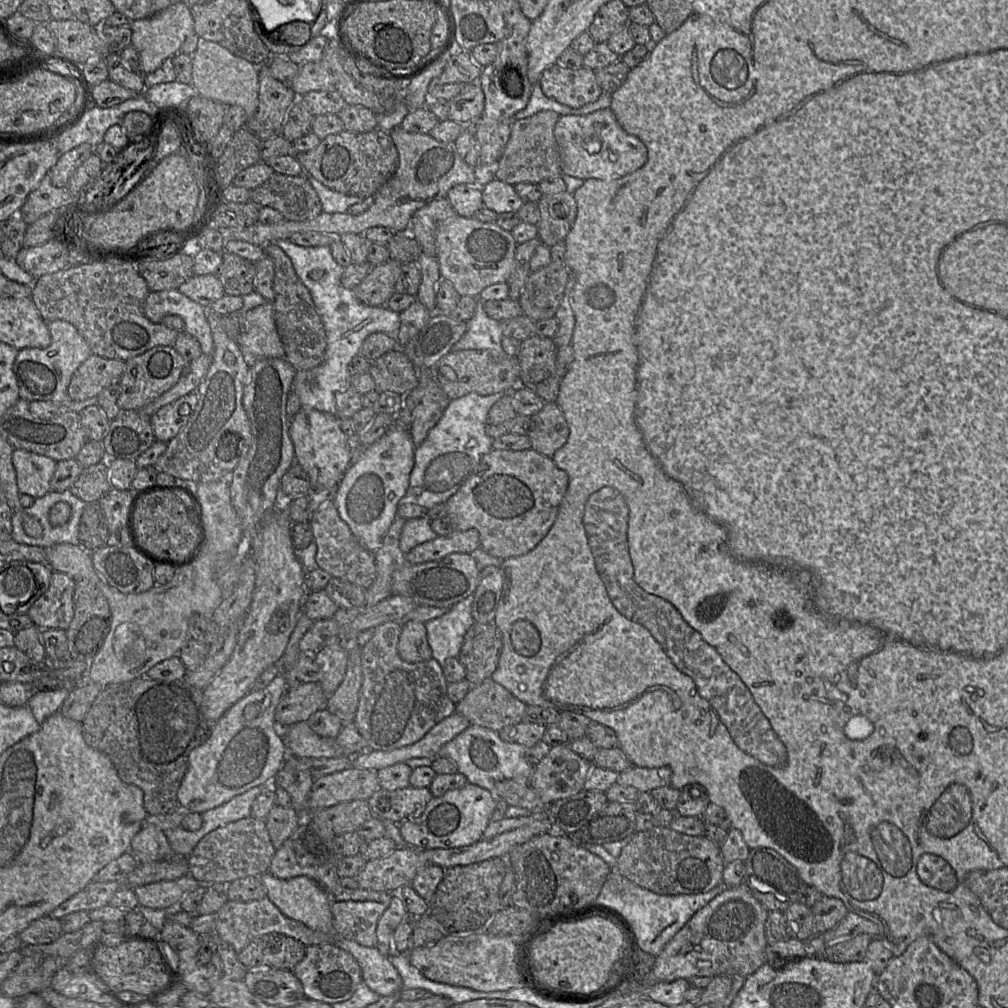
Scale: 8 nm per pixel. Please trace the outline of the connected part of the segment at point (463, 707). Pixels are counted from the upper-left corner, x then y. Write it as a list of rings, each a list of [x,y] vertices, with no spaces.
[[[488,678],[477,685],[472,685],[467,695],[456,703],[455,713],[467,718],[471,724],[499,732],[506,726],[521,723],[526,708],[527,705],[505,687]]]

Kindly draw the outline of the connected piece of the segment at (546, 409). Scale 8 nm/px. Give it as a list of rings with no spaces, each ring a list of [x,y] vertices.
[[[545,402],[541,411],[531,417],[528,438],[531,449],[552,458],[569,437],[569,427],[556,403]]]

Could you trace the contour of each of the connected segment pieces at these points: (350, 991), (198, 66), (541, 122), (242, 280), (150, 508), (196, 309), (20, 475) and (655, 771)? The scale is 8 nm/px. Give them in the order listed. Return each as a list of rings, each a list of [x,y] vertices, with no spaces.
[[[333,943],[306,946],[304,959],[292,972],[301,982],[307,999],[330,1005],[349,1000],[363,982],[361,968],[355,958]]]
[[[199,37],[196,51],[192,57],[192,82],[198,95],[219,101],[227,106],[241,106],[248,117],[258,106],[259,67],[232,54],[219,44]]]
[[[544,110],[528,118],[511,122],[510,138],[493,177],[515,185],[521,182],[538,184],[546,178],[560,176],[560,153],[554,136],[554,127],[560,116],[554,111]]]
[[[222,252],[223,261],[215,274],[225,295],[244,296],[254,292],[255,263],[236,254]]]
[[[161,490],[145,494],[137,502],[132,525],[139,547],[148,554],[178,561],[187,557],[197,545],[199,523],[189,496],[181,490]]]
[[[177,289],[156,293],[158,293],[159,301],[165,315],[179,316],[184,321],[183,331],[197,339],[203,354],[212,355],[214,342],[207,320],[207,308],[194,302]]]
[[[15,449],[12,462],[20,494],[28,494],[36,499],[51,491],[50,481],[57,461],[28,450]]]
[[[633,766],[618,773],[617,784],[635,787],[640,792],[650,793],[651,790],[669,786],[672,770],[668,766],[646,768]]]

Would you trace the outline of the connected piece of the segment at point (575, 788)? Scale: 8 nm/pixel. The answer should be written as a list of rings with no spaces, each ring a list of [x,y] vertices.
[[[568,745],[554,746],[534,767],[529,785],[546,805],[584,790],[594,765]]]

